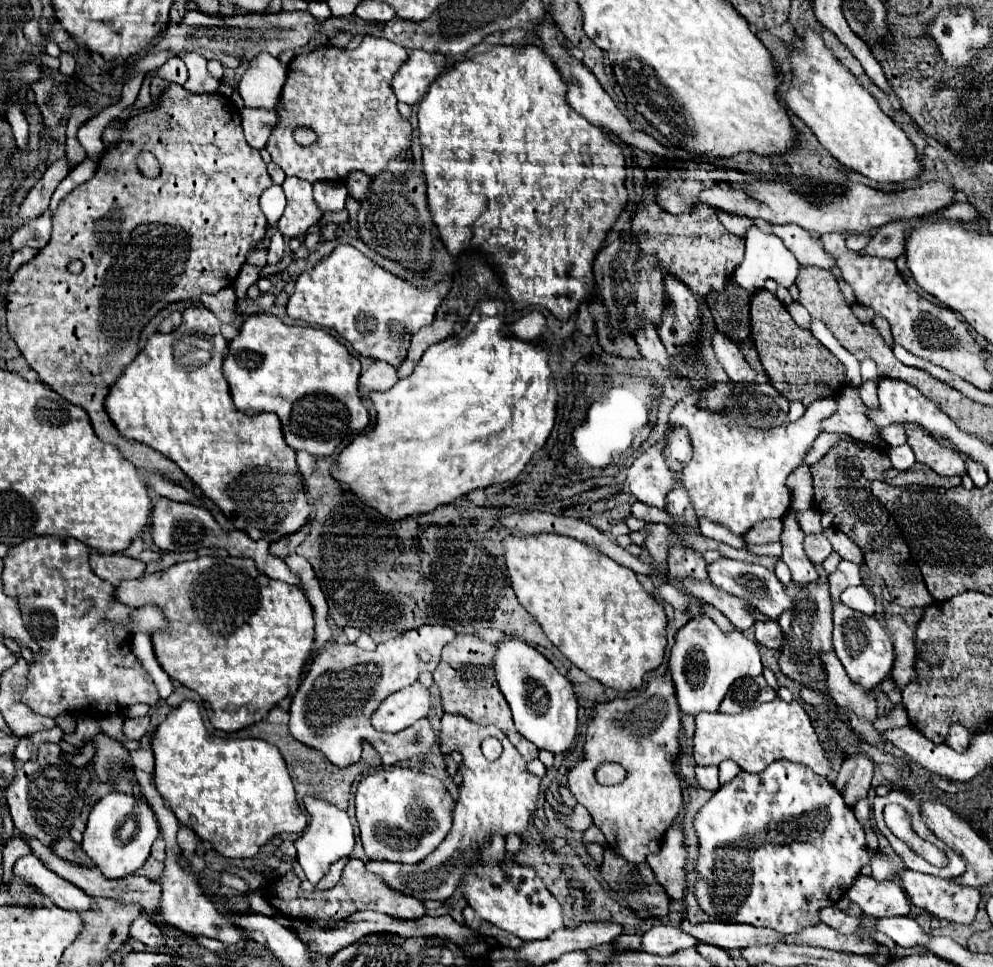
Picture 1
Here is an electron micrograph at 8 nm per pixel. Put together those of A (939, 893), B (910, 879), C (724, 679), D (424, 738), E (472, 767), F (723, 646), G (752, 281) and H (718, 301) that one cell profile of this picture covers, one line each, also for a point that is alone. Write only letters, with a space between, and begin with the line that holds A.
A B
C F
D
E
G
H

